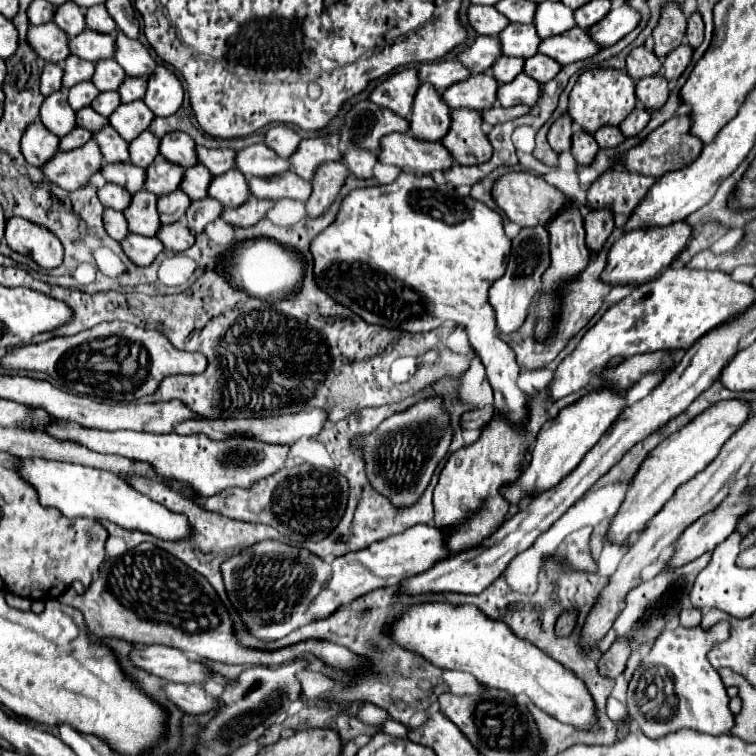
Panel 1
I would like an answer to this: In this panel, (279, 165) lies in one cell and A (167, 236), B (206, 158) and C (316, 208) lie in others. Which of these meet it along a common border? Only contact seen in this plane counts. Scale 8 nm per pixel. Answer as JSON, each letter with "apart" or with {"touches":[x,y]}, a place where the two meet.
{"A":"apart","B":{"touches":[235,160]},"C":"apart"}

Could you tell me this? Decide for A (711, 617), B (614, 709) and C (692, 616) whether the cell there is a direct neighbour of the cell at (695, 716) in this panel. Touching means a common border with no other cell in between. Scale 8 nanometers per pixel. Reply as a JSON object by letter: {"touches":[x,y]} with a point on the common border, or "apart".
{"A":{"touches":[713,626]},"B":{"touches":[627,713]},"C":{"touches":[689,627]}}

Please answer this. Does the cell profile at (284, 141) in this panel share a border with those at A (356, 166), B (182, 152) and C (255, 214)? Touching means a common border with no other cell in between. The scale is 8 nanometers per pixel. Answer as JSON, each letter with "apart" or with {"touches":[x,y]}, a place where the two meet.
{"A":"apart","B":"apart","C":"apart"}

